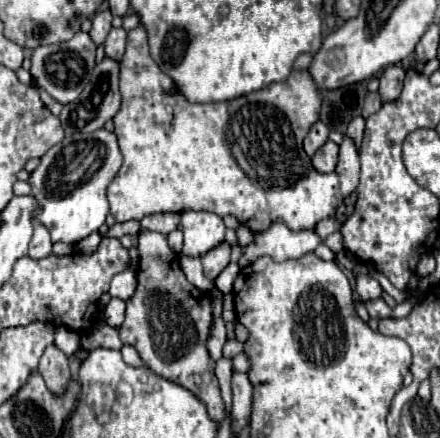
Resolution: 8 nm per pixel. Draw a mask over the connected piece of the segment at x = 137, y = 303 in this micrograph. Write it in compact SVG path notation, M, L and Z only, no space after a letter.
M141 230L139 232L139 268L137 268L137 290L135 294L127 300L127 312L125 312L125 322L119 328L119 336L123 344L131 344L143 364L147 364L153 372L159 372L159 376L167 376L167 380L175 380L175 384L195 392L205 404L211 416L215 420L223 420L225 408L219 392L219 382L215 376L215 362L211 360L207 352L207 336L213 324L213 304L211 304L211 294L195 288L193 284L187 282L181 266L179 266L179 256L169 248L167 236L161 232L151 232L151 230Z

